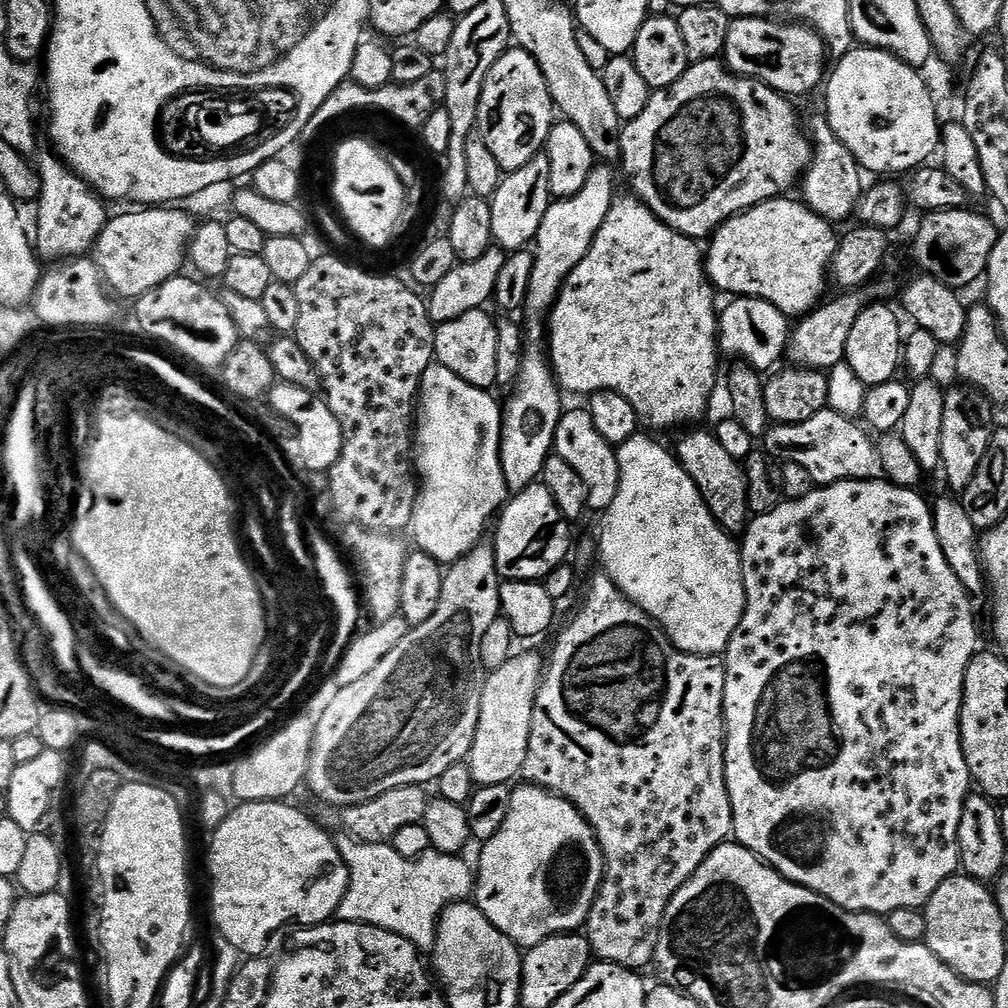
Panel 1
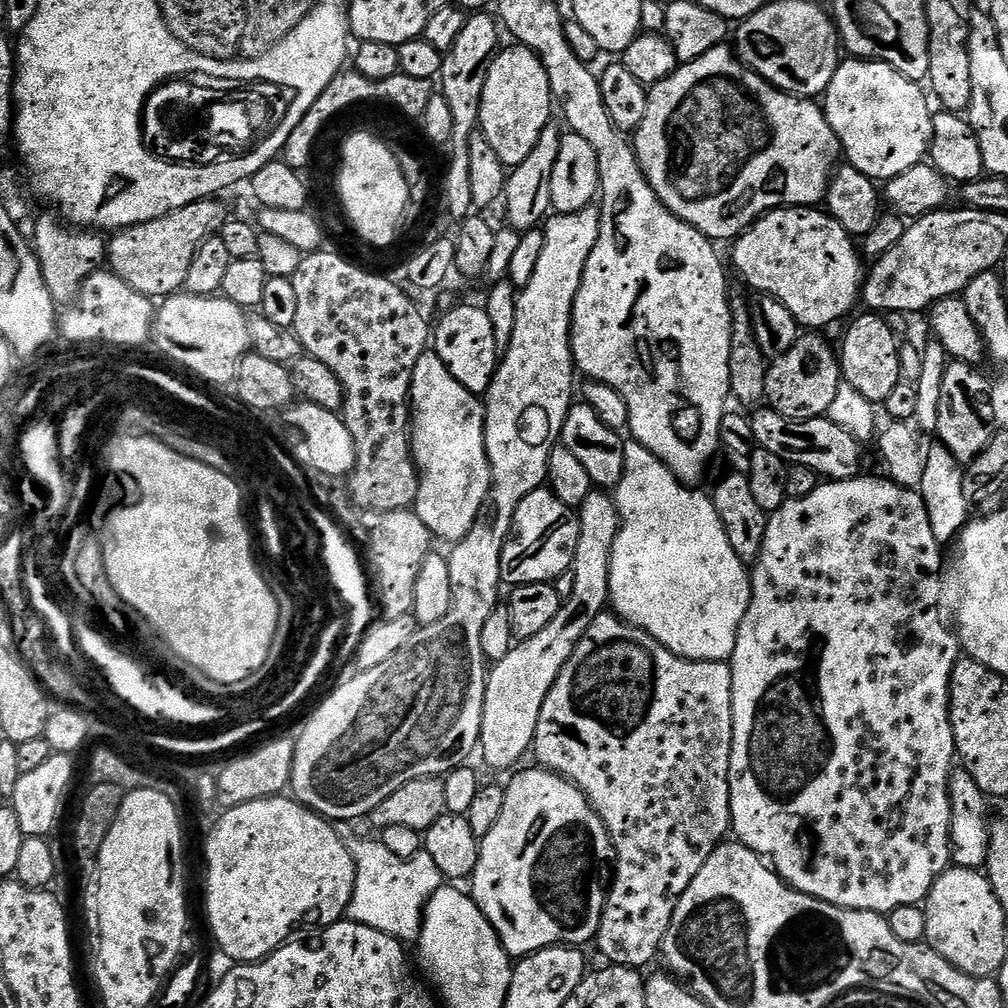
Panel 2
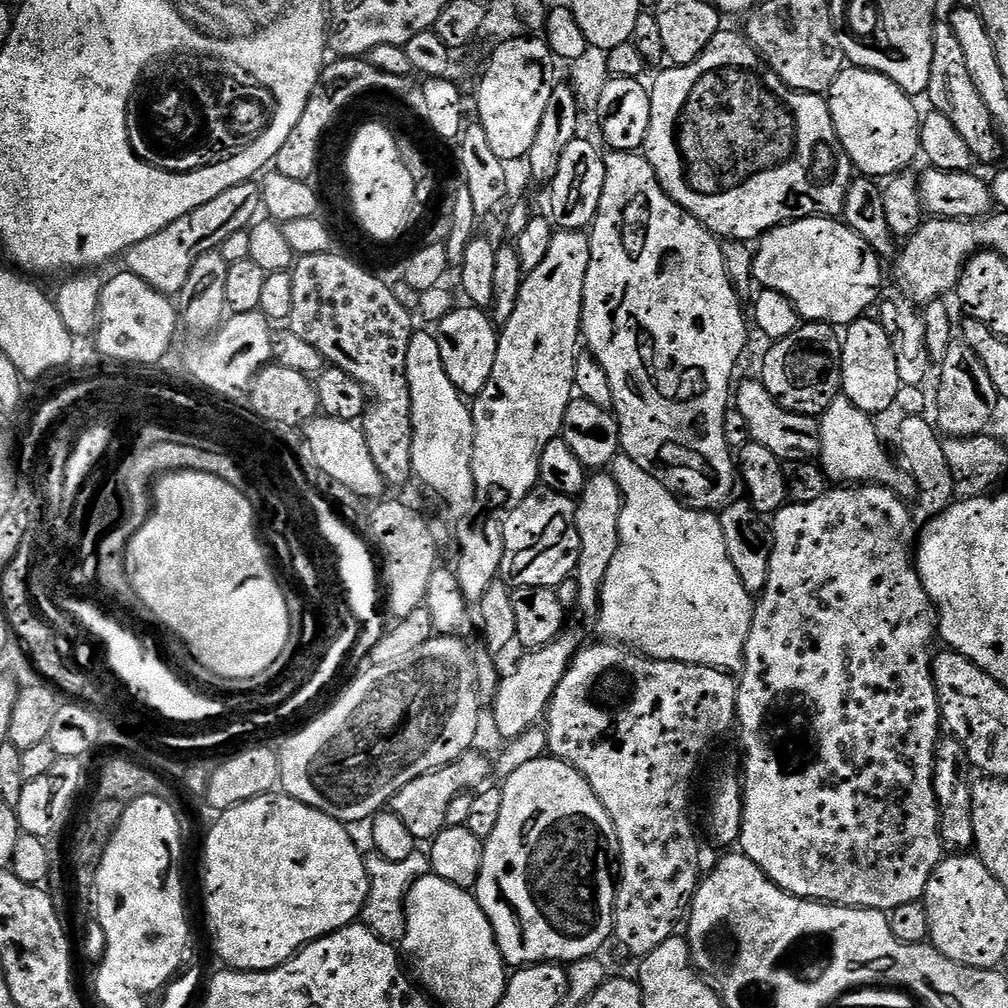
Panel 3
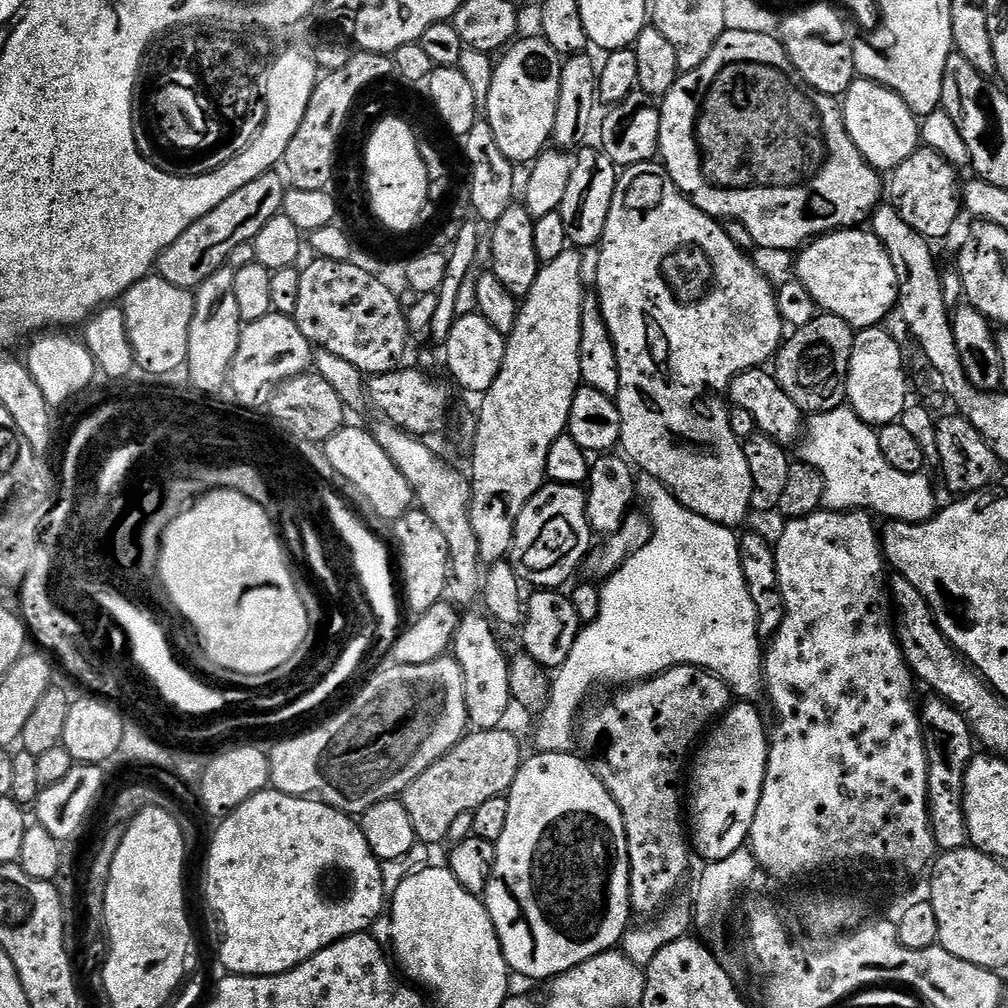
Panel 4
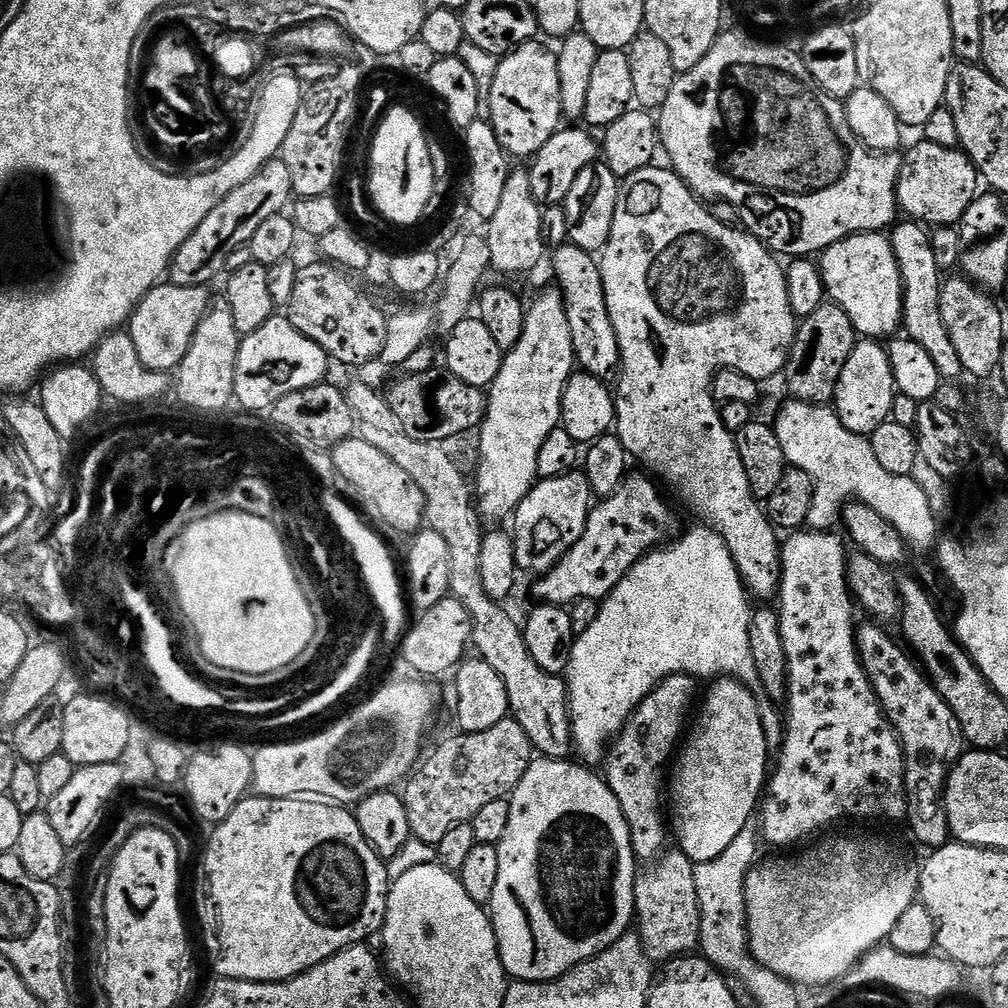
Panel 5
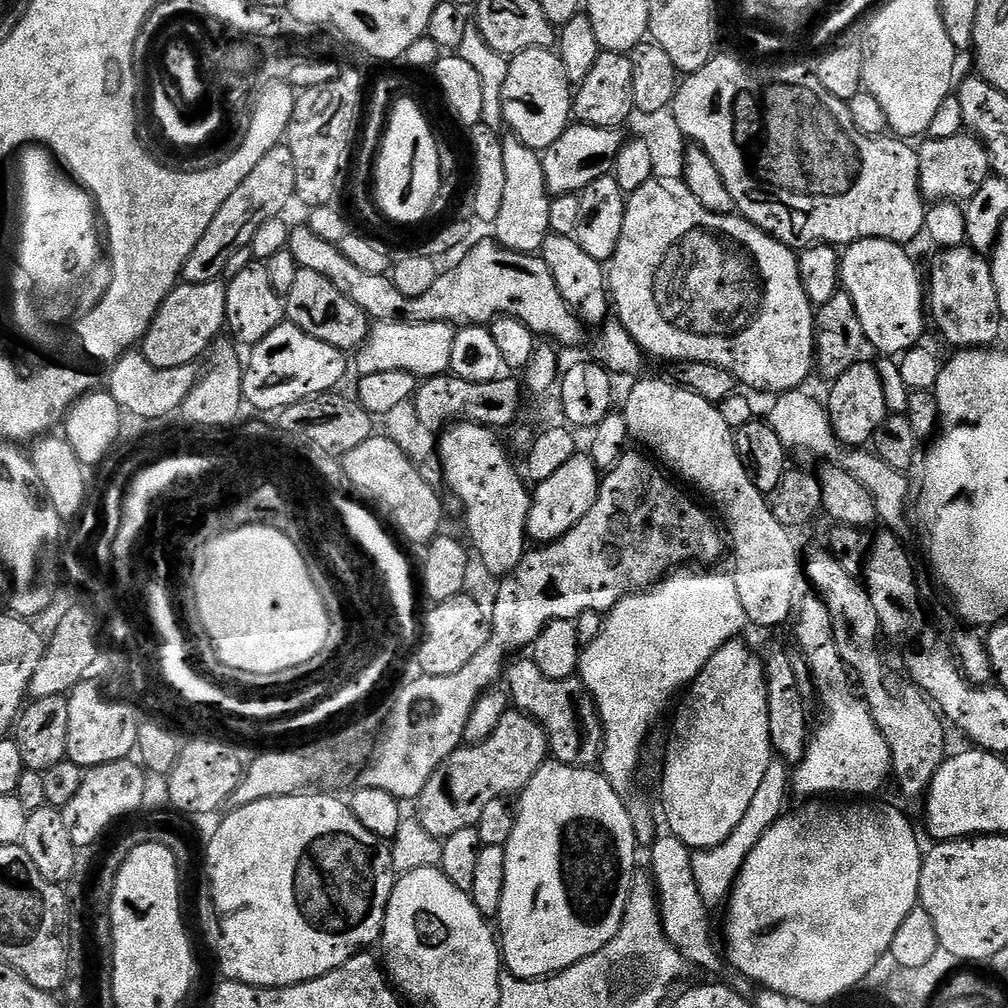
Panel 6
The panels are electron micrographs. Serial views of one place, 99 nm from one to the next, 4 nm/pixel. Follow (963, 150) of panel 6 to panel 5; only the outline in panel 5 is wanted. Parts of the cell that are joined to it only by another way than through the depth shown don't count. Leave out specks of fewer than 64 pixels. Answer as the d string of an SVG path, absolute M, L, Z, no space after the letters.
M921 139L908 153L903 153L900 177L896 187L896 203L909 221L925 226L956 226L962 214L974 202L981 187L982 177L972 165L972 159L959 147L947 148Z

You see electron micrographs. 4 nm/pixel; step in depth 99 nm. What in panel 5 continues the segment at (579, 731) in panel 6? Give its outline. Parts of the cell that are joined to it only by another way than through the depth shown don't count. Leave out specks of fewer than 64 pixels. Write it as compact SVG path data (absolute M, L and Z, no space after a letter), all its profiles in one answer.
M356 380L352 385L347 385L346 395L350 410L356 419L356 432L359 439L370 442L370 446L382 450L382 454L386 454L386 458L398 462L398 466L402 466L402 470L406 470L406 474L410 474L412 481L422 490L424 519L427 527L442 534L442 538L446 538L446 544L450 546L450 594L458 602L462 602L462 606L466 606L466 610L470 610L472 644L480 651L477 652L479 659L490 662L490 666L494 666L494 670L498 670L502 682L506 682L508 711L511 719L516 720L518 726L522 726L522 730L526 730L526 736L530 738L533 749L541 757L553 760L569 759L573 755L574 745L572 742L572 713L568 702L568 685L565 677L563 675L555 676L542 670L542 666L538 666L538 662L534 662L534 658L530 658L530 650L526 650L521 625L515 624L511 614L504 609L504 606L492 600L490 594L486 594L486 586L482 586L482 542L486 535L486 528L483 528L485 525L482 523L477 501L474 499L474 488L469 477L467 480L463 470L452 461L451 454L444 449L447 447L430 440L410 438L410 434L406 434L406 426L402 426L402 418L398 418L398 414L394 414L394 410L390 410L390 402L383 391L379 392L374 385L367 384L364 380Z

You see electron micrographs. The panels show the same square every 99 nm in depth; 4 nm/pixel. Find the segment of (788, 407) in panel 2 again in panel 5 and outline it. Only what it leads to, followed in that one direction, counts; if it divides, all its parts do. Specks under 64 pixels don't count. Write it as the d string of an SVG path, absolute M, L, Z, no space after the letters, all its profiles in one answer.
M825 302L814 314L803 317L796 329L796 340L788 354L786 377L791 395L808 404L823 404L836 399L838 378L842 378L842 366L858 342L858 333L850 314L831 302Z

